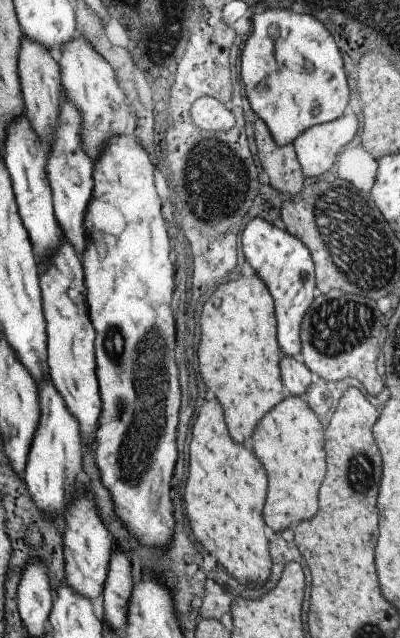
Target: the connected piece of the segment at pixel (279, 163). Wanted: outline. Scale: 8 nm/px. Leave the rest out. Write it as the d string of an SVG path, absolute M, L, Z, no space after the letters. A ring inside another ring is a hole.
M259 117L253 122L253 138L257 158L269 184L275 190L287 192L289 196L299 194L303 187L303 173L292 144L277 146L266 124Z

